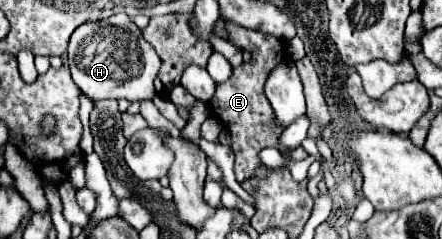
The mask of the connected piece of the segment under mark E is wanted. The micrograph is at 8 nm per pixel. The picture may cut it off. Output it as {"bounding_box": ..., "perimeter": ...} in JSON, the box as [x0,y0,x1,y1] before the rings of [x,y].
{"bounding_box":[209,22,289,182],"perimeter":[[[227,22],[227,30],[229,30],[229,36],[231,36],[231,42],[237,48],[253,52],[253,60],[249,63],[243,63],[238,69],[233,69],[229,80],[217,84],[209,106],[214,112],[213,115],[225,124],[225,128],[227,128],[227,132],[231,136],[231,150],[235,154],[233,172],[235,172],[237,182],[243,182],[247,178],[253,178],[253,172],[261,166],[259,152],[263,148],[273,146],[281,154],[285,154],[285,156],[289,154],[289,148],[283,148],[279,144],[279,136],[283,134],[285,128],[279,128],[279,132],[275,132],[275,128],[271,128],[271,116],[275,116],[275,112],[271,112],[271,104],[269,104],[269,100],[263,94],[263,86],[265,86],[265,80],[267,80],[269,72],[281,60],[285,60],[285,46],[275,36],[265,36],[263,32],[247,30],[247,28],[235,26],[231,22]]]}

